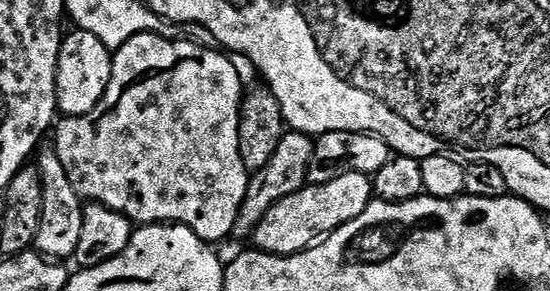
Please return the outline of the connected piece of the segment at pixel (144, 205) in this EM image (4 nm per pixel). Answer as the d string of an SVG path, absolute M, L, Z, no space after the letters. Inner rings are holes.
M153 32L134 33L130 39L118 50L113 51L111 64L111 79L108 80L107 90L104 92L94 110L78 117L63 117L53 131L52 147L64 166L68 180L79 197L90 204L101 204L107 210L115 210L130 219L131 223L142 226L155 224L177 224L192 228L196 236L205 242L219 244L233 235L236 216L240 212L242 202L246 199L246 189L251 180L244 160L240 156L240 136L238 132L238 117L242 115L242 78L238 70L225 58L227 55L221 49L205 50L194 42L173 42L170 38L161 38Z

